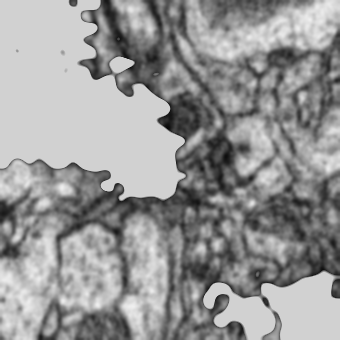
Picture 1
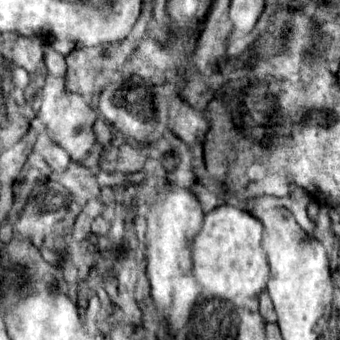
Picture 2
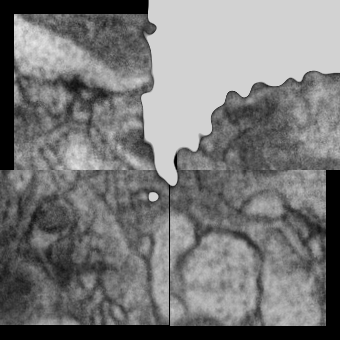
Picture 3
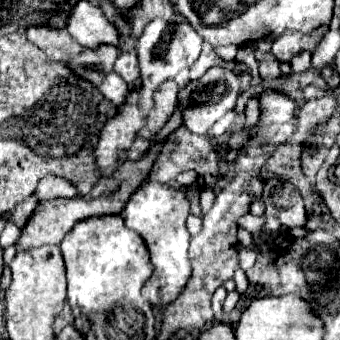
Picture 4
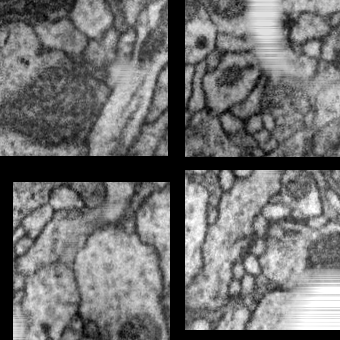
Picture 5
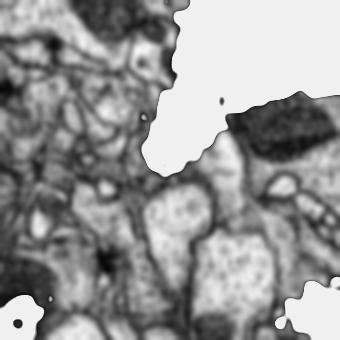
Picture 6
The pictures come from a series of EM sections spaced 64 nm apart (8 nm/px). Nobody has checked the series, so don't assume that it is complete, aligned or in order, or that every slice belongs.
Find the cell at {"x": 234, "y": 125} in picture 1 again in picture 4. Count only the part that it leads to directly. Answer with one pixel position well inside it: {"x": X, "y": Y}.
{"x": 276, "y": 107}

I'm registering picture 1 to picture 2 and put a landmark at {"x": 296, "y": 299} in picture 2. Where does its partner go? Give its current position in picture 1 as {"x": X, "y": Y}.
{"x": 22, "y": 314}

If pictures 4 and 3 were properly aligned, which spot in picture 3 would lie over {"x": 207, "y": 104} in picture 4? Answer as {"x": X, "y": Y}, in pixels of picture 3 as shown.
{"x": 140, "y": 152}

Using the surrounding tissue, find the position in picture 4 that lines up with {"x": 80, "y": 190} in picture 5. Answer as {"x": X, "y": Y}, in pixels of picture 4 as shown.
{"x": 67, "y": 178}

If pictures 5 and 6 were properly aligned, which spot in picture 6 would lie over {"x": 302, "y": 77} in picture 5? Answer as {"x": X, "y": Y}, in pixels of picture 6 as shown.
{"x": 43, "y": 102}

